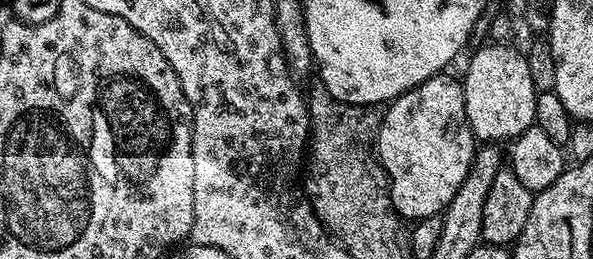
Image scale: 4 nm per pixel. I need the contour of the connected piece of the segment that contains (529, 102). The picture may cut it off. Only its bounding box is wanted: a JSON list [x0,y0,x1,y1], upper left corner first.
[462,45,536,144]

